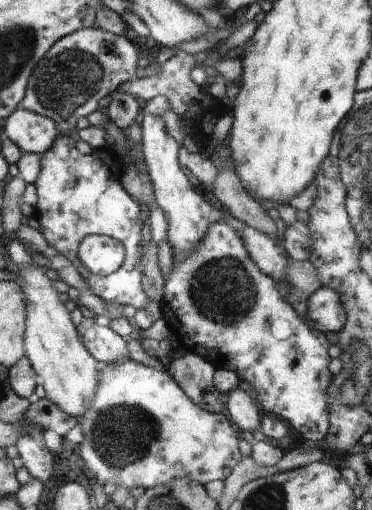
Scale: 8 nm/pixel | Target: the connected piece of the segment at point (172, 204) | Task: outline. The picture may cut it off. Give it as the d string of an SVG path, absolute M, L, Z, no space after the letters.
M141 108L139 124L142 129L140 144L147 178L153 186L156 202L168 221L168 241L172 247L173 257L184 260L198 247L198 243L214 223L225 222L238 232L243 229L245 224L230 212L224 208L220 210L212 207L207 202L203 190L199 189L190 174L182 169L178 160L180 145L165 129L163 118L152 113L143 113Z

